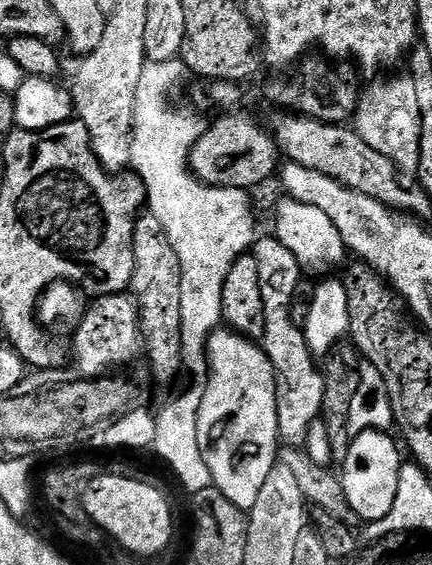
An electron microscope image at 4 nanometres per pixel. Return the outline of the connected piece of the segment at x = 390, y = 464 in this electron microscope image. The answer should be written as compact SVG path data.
M367 430L366 433L352 438L347 451L347 459L339 469L347 503L351 511L355 511L357 518L365 523L383 519L396 501L403 457L391 437L388 432Z

